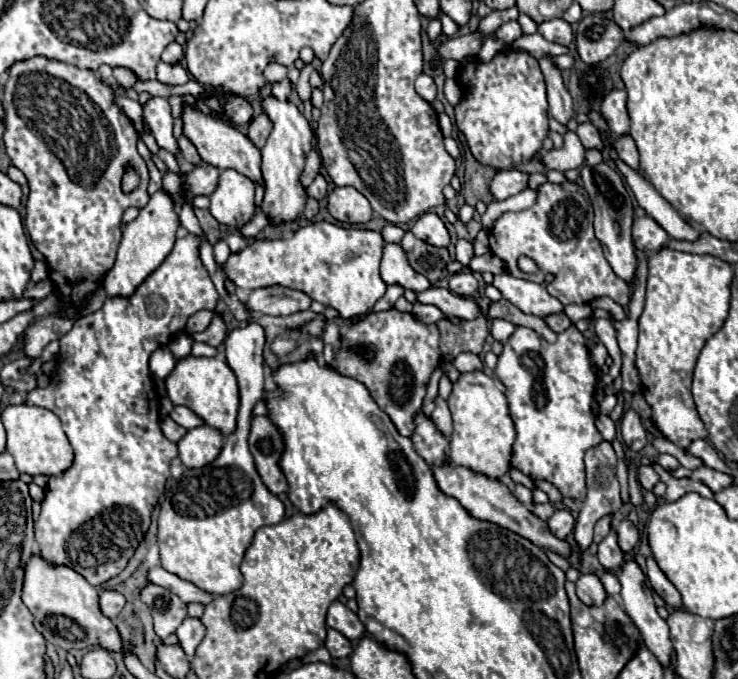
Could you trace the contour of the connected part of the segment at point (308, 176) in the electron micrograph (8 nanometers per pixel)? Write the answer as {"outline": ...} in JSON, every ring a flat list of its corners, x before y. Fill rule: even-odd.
{"outline":[[311,150,309,154,307,154,307,160,305,160,305,170,303,170,303,174,301,174,301,184,303,184,303,188,307,188,311,182,313,182,313,178,319,174,319,168,321,168,321,156,315,152,315,150]]}

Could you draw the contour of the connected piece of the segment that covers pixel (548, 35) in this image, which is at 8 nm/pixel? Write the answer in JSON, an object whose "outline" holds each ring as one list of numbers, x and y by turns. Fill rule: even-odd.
{"outline":[[553,18,553,20,545,20,543,24,539,24,537,32,543,34,545,40,561,44,561,46,569,46,573,40,573,32,571,32,571,24,567,24,561,18]]}

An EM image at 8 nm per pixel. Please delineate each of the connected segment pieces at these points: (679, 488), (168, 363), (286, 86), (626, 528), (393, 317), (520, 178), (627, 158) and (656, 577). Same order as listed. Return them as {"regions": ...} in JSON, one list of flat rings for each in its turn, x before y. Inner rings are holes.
{"regions":[[[651,462,651,466,653,466,655,472,661,476,661,480,667,484,665,502,675,502,675,500,679,500,681,496,685,496,685,494,689,494,689,492,697,492,697,494,701,494,703,498,713,498,713,492,711,492,705,484,701,484,701,482,697,482,697,480,691,480,691,478,681,478,681,480,671,478,671,474,669,474,667,470,663,470,657,462]],[[167,346,163,348,157,348,153,354,151,354,151,360,149,360,149,368,151,368,151,374,155,378,167,378,173,368,175,368,177,360,173,358,173,354,169,352]],[[283,78,281,82,275,82,273,84,273,96,277,96,279,100,285,100,289,94,291,94,291,82,289,82,289,78]],[[621,520,619,528,617,528,617,536,619,536,619,546,623,552,631,552,635,548,635,544,639,542,639,532,635,528,635,524,631,520]],[[395,308,385,312,369,312,361,320,353,322,351,330,341,336,341,348,337,352,339,364,335,366,343,376,355,378,367,386,373,400,381,410,389,414,393,424,403,436,413,434,413,416,421,410,425,388,433,368,441,362,439,330,435,324,421,324,413,314,399,312],[351,346,367,346,375,352,375,360,367,362,361,354,351,352]],[[499,170,489,184,489,192,495,200,505,200,527,188,527,174,517,170]],[[623,134,623,136,617,136,615,138,615,148,617,148,617,154,619,158,629,164,631,168,639,170,639,152,637,152,637,146,633,142,633,138,629,134]],[[649,556,647,558,647,578,653,586,653,590,673,608,681,608,681,596,677,592,677,588,667,580,667,576,663,574,663,570,657,566,655,558]]]}

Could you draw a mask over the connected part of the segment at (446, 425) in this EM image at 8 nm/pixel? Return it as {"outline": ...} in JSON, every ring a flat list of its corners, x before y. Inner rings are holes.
{"outline":[[441,396,435,398,435,410,431,412,431,420,437,424,437,428,445,436,451,436,451,412,449,412,447,402]]}

